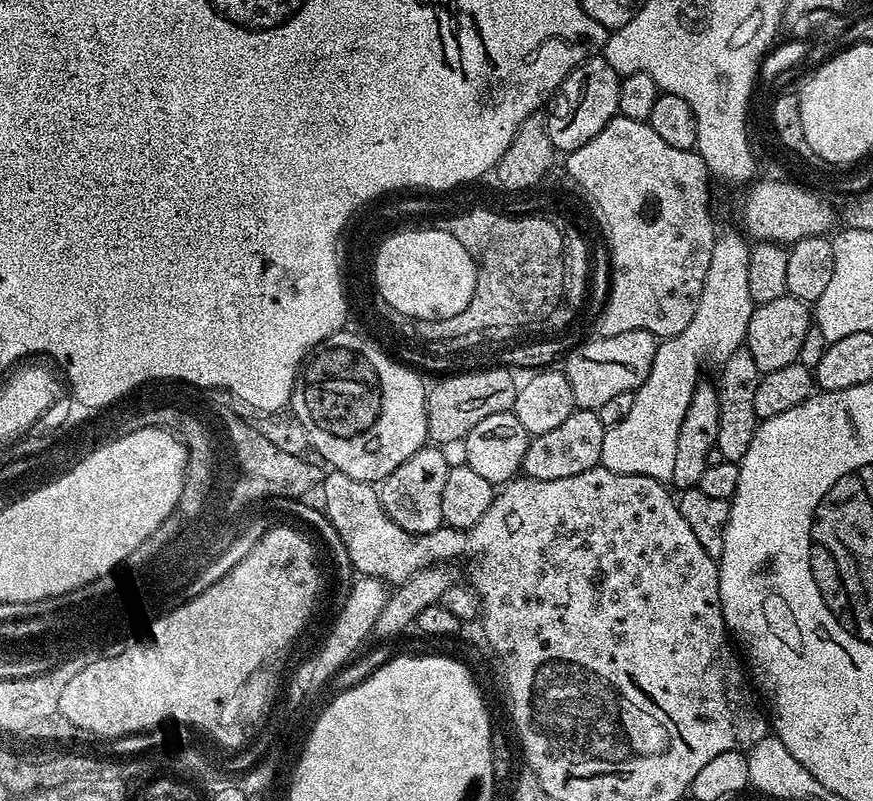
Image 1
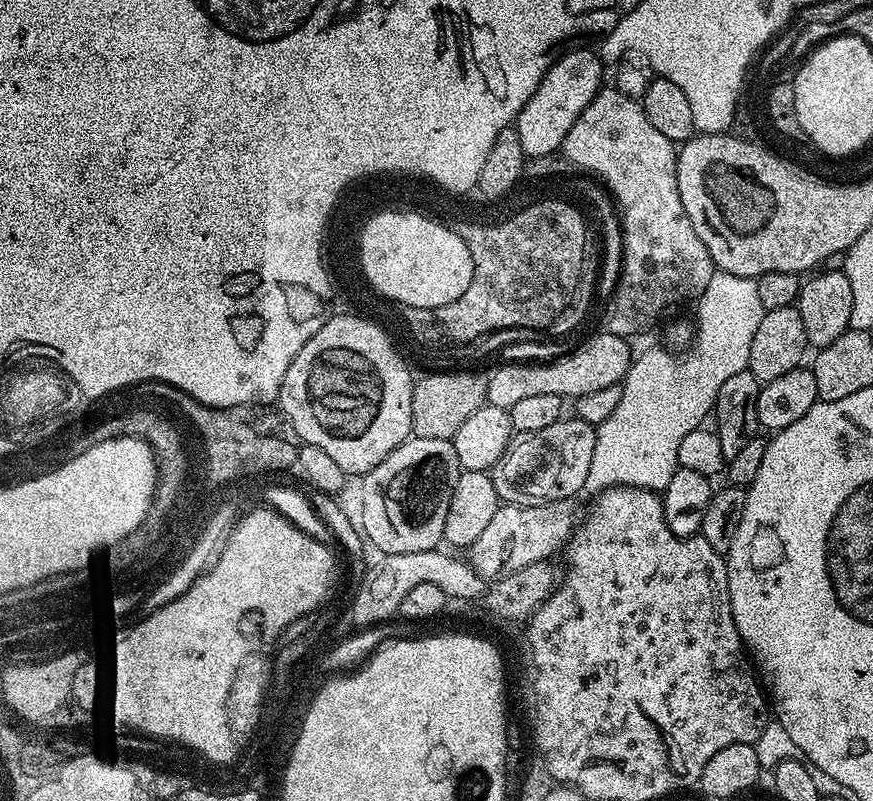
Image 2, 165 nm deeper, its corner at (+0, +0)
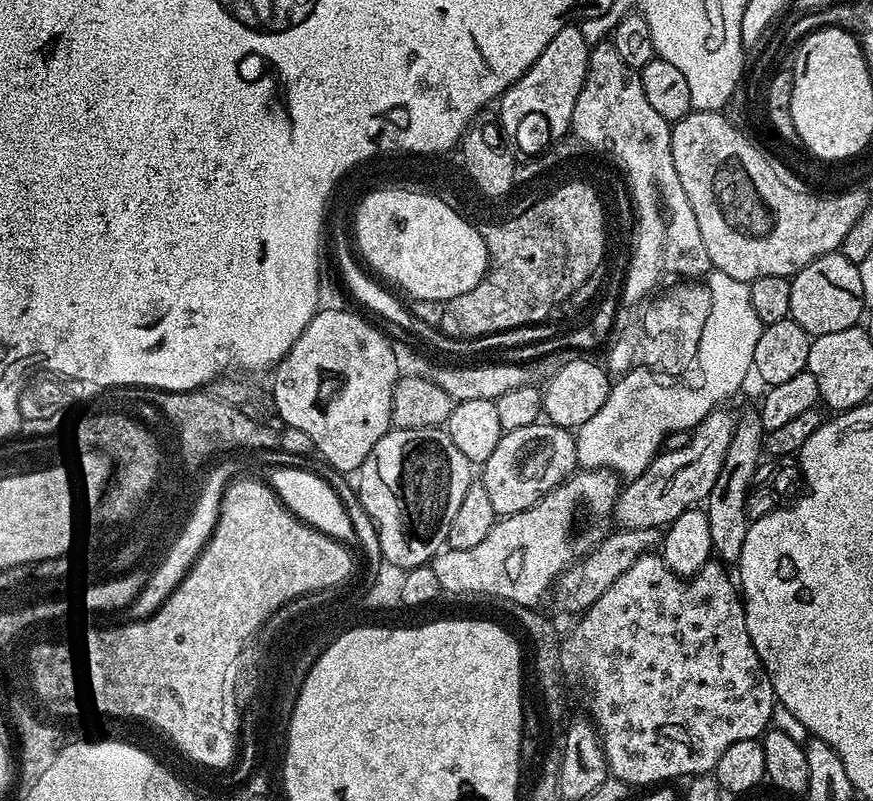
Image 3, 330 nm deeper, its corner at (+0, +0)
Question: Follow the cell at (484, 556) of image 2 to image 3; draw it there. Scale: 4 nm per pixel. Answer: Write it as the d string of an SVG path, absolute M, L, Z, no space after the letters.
M721 406L708 415L689 435L682 450L664 450L646 466L641 476L631 477L623 485L616 500L614 520L620 528L663 529L672 524L678 514L703 505L718 474L722 462L726 462L726 450L730 450L730 438L734 438L736 416Z

